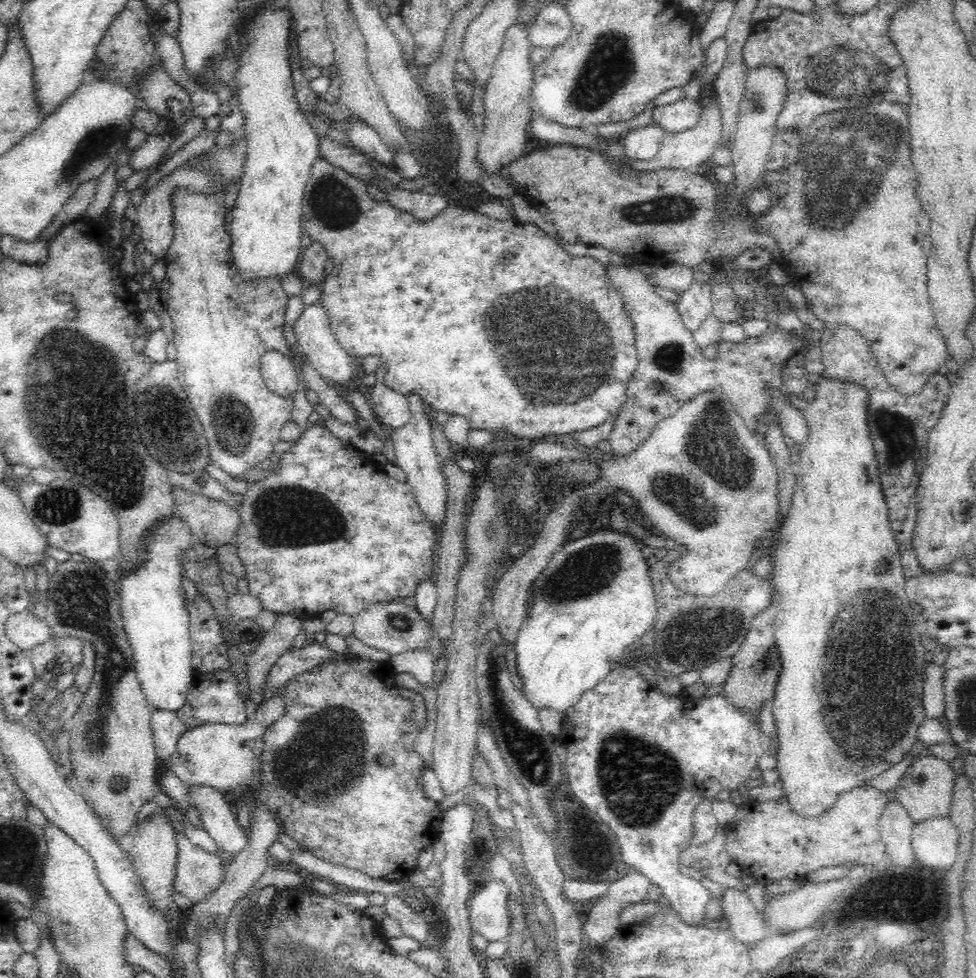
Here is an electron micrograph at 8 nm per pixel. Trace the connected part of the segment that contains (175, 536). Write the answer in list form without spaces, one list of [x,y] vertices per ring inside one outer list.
[[[173,510],[171,519],[158,523],[147,534],[147,543],[143,546],[147,550],[145,563],[139,564],[135,571],[122,575],[118,580],[118,591],[121,600],[121,616],[129,645],[135,658],[135,669],[142,694],[151,709],[176,711],[186,704],[186,699],[193,677],[196,674],[192,667],[192,641],[190,641],[190,616],[185,608],[182,597],[182,554],[188,552],[197,544],[190,527]]]

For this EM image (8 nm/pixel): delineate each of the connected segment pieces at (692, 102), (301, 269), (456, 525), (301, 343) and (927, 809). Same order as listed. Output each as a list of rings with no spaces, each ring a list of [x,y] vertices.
[[[682,98],[674,103],[655,106],[651,111],[651,122],[660,125],[666,134],[676,133],[696,126],[701,112],[698,99]]]
[[[312,241],[307,249],[301,250],[300,262],[296,266],[298,276],[305,285],[319,284],[321,287],[326,280],[324,266],[327,259],[326,249],[316,241]]]
[[[435,419],[430,421],[430,424],[430,427],[432,427],[432,442],[442,463],[443,476],[447,482],[447,511],[440,532],[440,548],[438,549],[439,555],[436,557],[436,575],[434,576],[438,598],[433,620],[431,621],[436,638],[444,642],[444,640],[449,640],[453,633],[457,582],[460,570],[467,561],[467,554],[465,554],[465,522],[472,504],[474,490],[472,482],[474,480],[471,472],[464,471],[458,467],[458,457],[463,453],[456,446],[453,446],[449,437],[445,435],[443,423]]]
[[[320,299],[312,305],[305,305],[300,318],[294,322],[292,329],[294,329],[294,335],[296,335],[296,340],[303,356],[307,358],[307,361],[310,362],[311,366],[322,378],[342,384],[354,377],[358,360],[350,357],[339,346],[330,329],[330,320]]]
[[[929,753],[916,756],[895,788],[898,803],[902,804],[914,823],[930,818],[949,818],[954,794],[955,769],[956,765]]]

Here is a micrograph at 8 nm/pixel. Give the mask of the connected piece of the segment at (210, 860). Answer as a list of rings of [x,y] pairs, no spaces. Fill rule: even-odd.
[[[177,831],[176,843],[178,866],[173,890],[194,903],[203,901],[224,882],[226,866],[219,856],[195,846],[186,835]]]

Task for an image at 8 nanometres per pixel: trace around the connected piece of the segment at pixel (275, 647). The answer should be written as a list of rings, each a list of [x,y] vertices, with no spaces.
[[[280,614],[274,626],[265,632],[258,648],[247,655],[246,675],[250,685],[250,697],[260,706],[263,700],[263,690],[266,684],[266,675],[273,662],[285,653],[294,638],[300,634],[303,620],[290,614]]]

